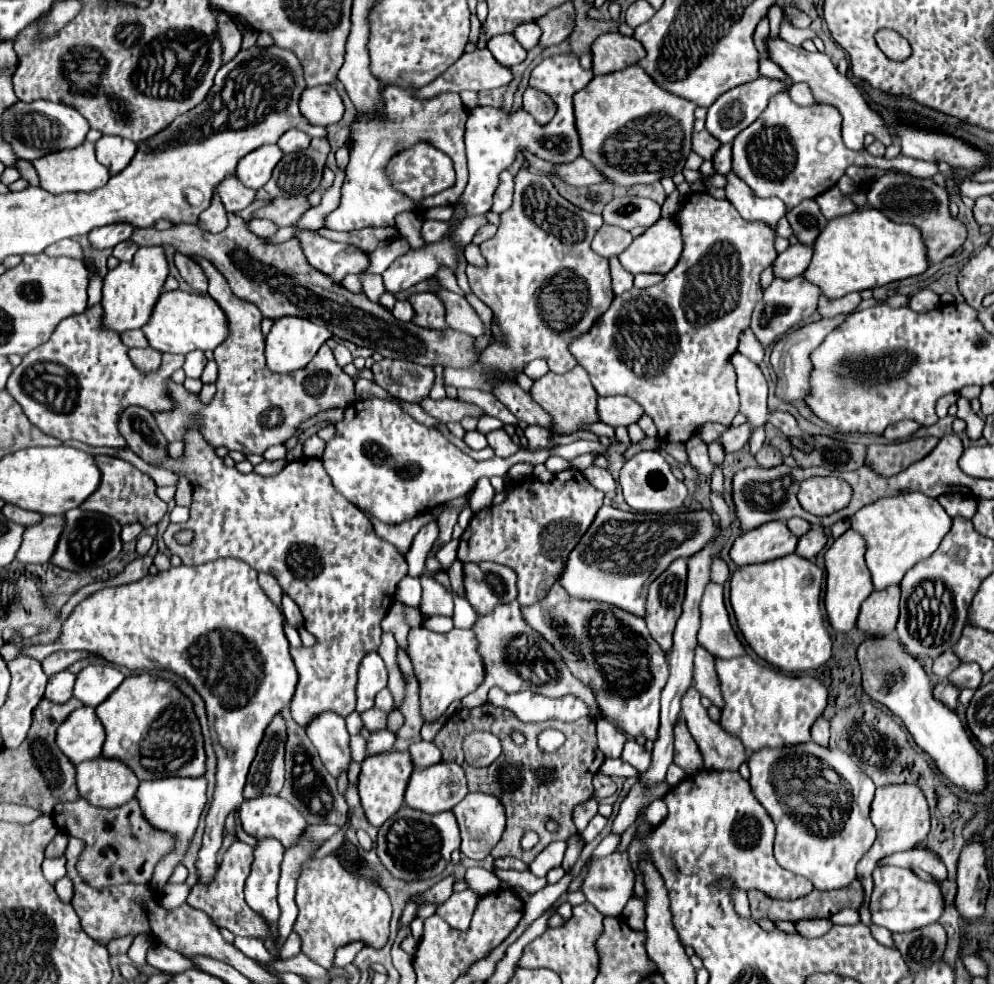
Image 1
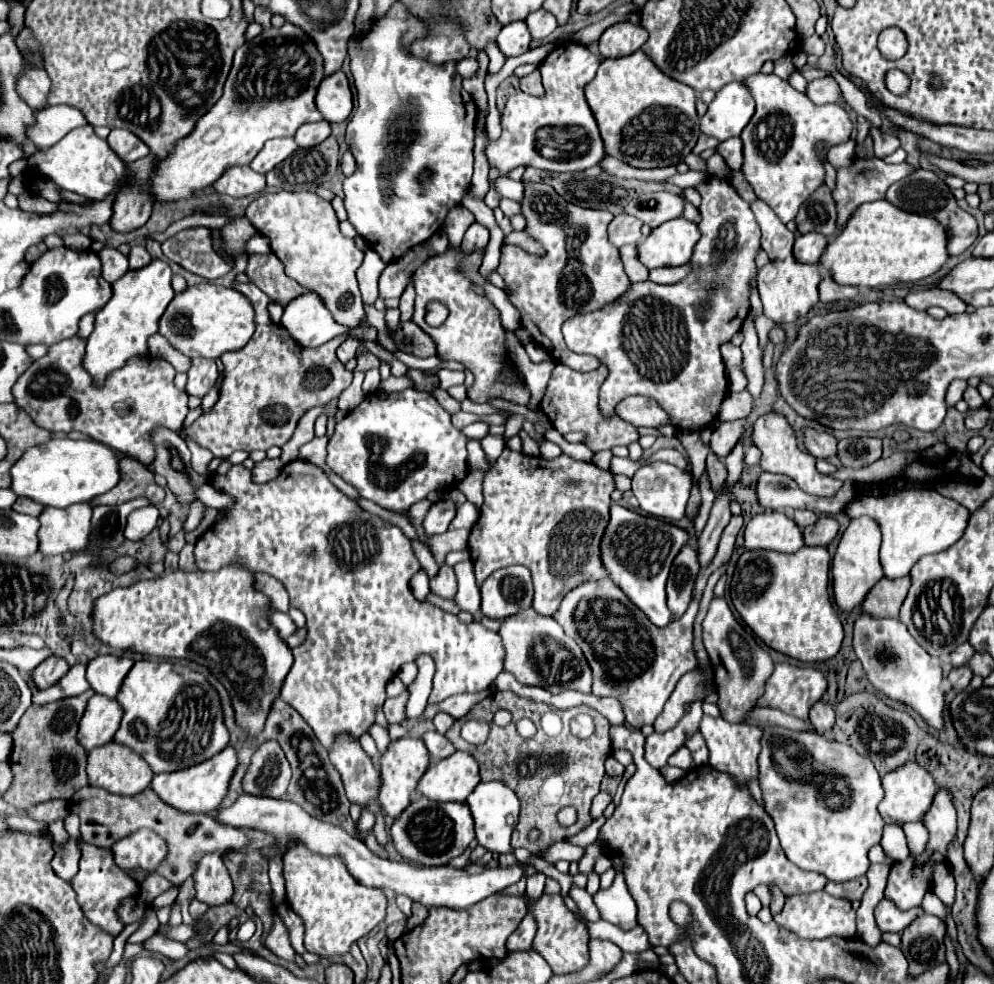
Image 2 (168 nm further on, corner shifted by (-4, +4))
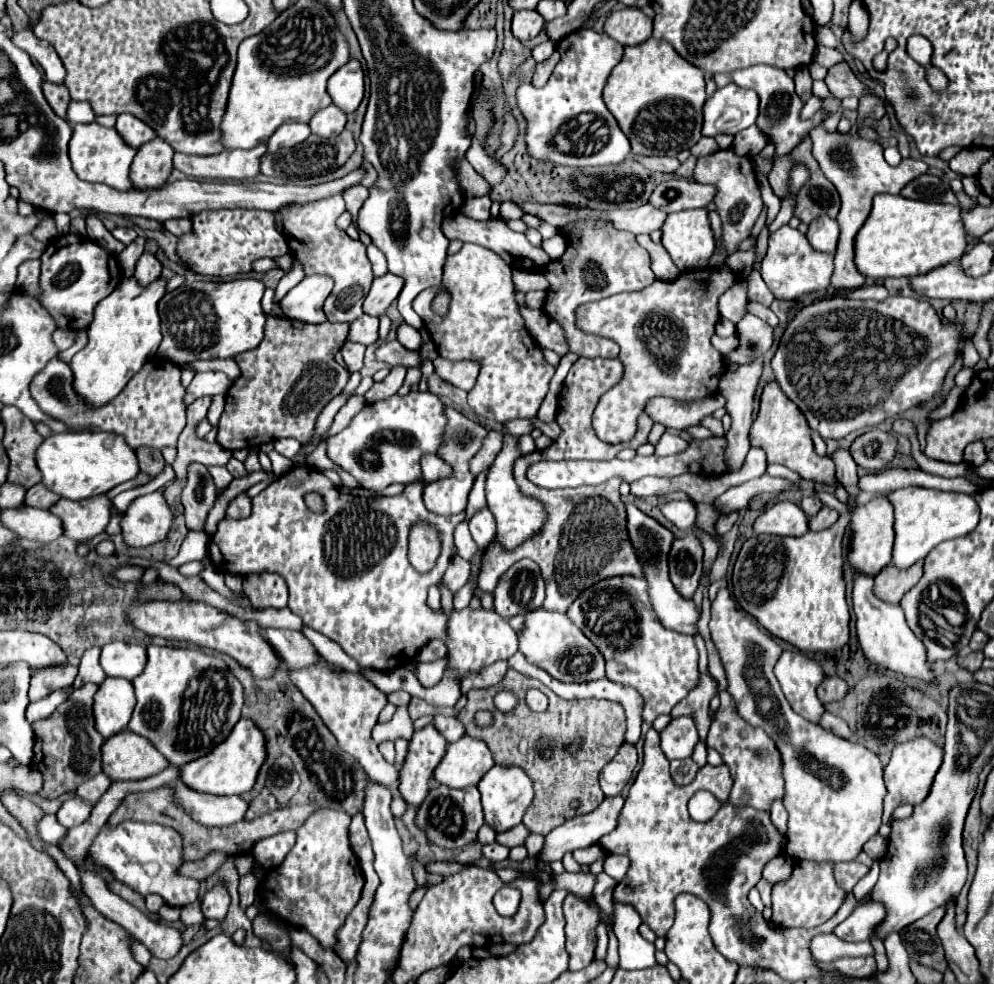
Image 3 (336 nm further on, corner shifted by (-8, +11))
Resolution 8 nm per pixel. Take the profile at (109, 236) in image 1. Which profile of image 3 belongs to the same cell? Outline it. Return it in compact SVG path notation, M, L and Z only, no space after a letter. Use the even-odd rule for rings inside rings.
M154 138L140 146L130 168L132 186L136 190L164 186L172 172L172 154L170 144L162 138Z

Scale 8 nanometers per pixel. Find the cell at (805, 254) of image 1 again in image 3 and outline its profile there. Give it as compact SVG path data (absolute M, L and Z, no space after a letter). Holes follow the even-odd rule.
M820 216L810 222L806 236L812 248L816 248L818 252L834 252L838 242L838 224L828 216Z

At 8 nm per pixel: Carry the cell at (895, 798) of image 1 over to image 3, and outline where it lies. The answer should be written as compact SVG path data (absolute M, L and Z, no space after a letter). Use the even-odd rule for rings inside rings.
M916 738L906 744L898 744L892 752L890 762L884 766L884 780L888 788L888 794L884 798L884 818L890 818L890 814L900 804L910 804L910 806L920 804L928 796L940 764L942 764L942 750L926 738Z

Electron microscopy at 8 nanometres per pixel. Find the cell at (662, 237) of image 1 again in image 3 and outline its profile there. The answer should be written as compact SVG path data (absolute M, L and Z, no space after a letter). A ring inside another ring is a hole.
M682 210L666 216L662 246L682 272L702 270L716 244L708 222L708 210Z

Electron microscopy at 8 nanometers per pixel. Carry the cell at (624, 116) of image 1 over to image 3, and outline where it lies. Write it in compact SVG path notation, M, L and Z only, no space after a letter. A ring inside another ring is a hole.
M646 40L638 46L628 46L622 60L612 68L608 84L604 86L604 102L622 132L628 136L632 154L642 156L676 156L682 150L690 150L702 136L702 106L706 102L704 72L686 60L676 56L676 50L664 40Z

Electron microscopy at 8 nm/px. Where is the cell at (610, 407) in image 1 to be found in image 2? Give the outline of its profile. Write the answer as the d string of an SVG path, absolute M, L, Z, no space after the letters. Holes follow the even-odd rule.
M640 395L624 399L624 403L620 403L618 407L618 417L632 423L634 427L660 429L664 425L672 425L666 411L654 399L640 397Z

